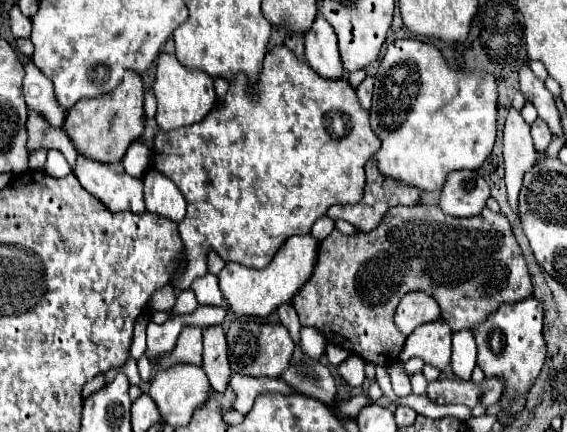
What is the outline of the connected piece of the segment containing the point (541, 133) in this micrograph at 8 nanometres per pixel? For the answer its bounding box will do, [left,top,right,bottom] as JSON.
[531,118,551,152]

